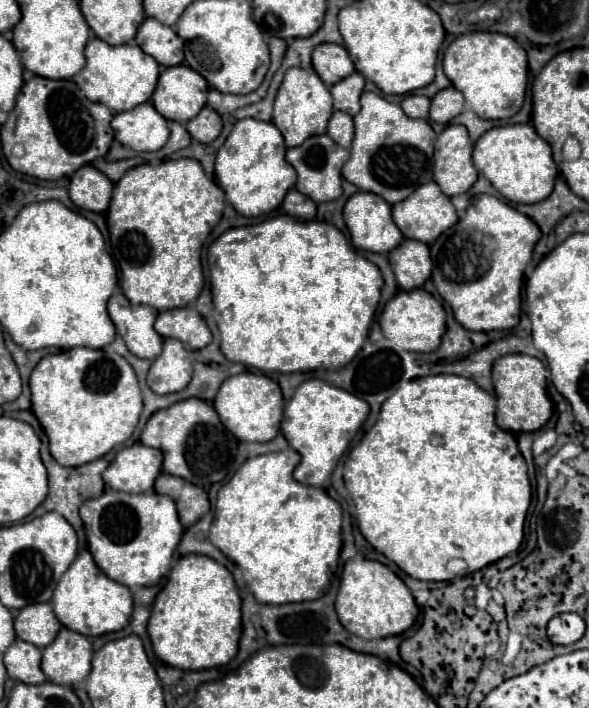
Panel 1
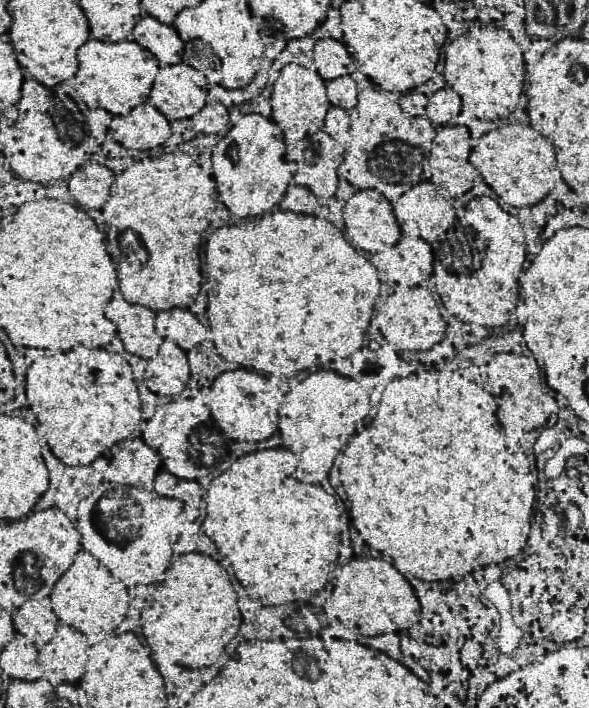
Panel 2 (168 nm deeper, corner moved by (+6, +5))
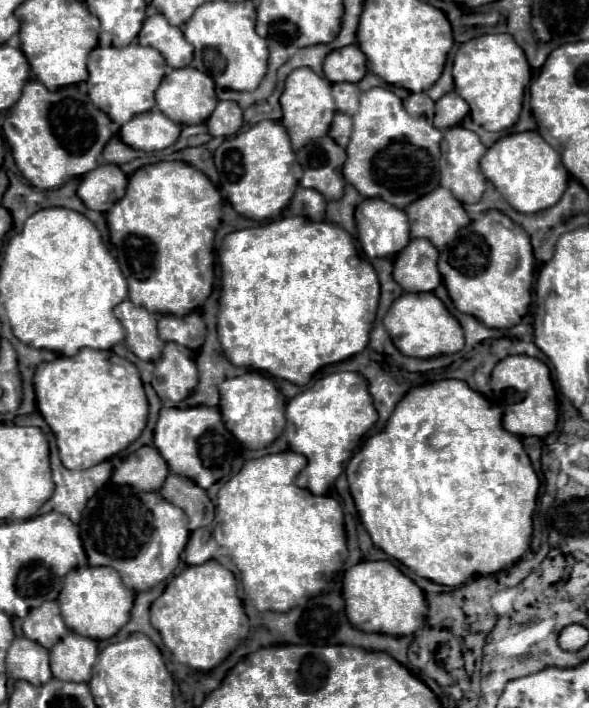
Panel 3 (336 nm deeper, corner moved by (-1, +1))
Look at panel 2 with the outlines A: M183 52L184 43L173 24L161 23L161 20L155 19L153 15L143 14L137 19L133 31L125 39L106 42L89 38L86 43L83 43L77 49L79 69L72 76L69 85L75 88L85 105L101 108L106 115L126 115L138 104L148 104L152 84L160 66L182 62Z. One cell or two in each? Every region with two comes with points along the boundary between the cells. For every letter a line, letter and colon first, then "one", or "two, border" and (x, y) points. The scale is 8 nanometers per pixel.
A: two, border (130, 35), (135, 41), (146, 48), (161, 65)

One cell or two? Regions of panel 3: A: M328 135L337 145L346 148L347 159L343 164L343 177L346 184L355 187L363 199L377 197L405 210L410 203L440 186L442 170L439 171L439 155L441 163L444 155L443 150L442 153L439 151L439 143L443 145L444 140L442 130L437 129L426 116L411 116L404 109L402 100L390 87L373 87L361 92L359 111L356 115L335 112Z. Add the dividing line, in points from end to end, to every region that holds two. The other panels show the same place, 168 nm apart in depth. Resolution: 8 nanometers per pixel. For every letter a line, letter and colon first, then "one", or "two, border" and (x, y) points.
A: two, border (352, 116), (351, 131), (346, 148)

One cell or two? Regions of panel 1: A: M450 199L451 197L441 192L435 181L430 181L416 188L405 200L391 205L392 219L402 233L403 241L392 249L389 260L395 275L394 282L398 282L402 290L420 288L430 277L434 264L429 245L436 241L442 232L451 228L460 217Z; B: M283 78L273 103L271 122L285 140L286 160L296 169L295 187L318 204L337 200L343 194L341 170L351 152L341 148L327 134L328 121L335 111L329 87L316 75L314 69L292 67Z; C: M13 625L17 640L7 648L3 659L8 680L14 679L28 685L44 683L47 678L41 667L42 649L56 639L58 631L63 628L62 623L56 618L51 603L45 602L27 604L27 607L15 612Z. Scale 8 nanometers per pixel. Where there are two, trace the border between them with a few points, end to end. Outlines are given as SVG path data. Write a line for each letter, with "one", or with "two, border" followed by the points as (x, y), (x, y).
A: two, border (403, 239), (418, 239), (428, 245)
B: two, border (326, 133), (312, 134), (298, 145), (287, 148)
C: two, border (17, 639), (21, 638), (41, 649)

